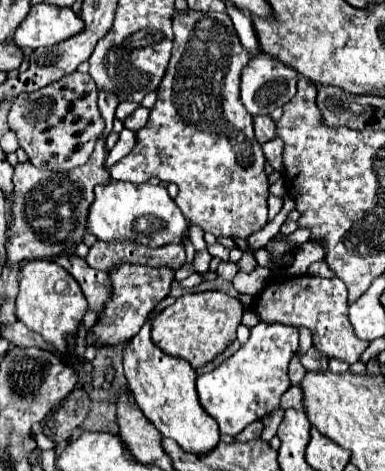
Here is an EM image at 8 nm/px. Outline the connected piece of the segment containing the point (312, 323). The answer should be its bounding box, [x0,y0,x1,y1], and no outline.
[253,276,369,364]

